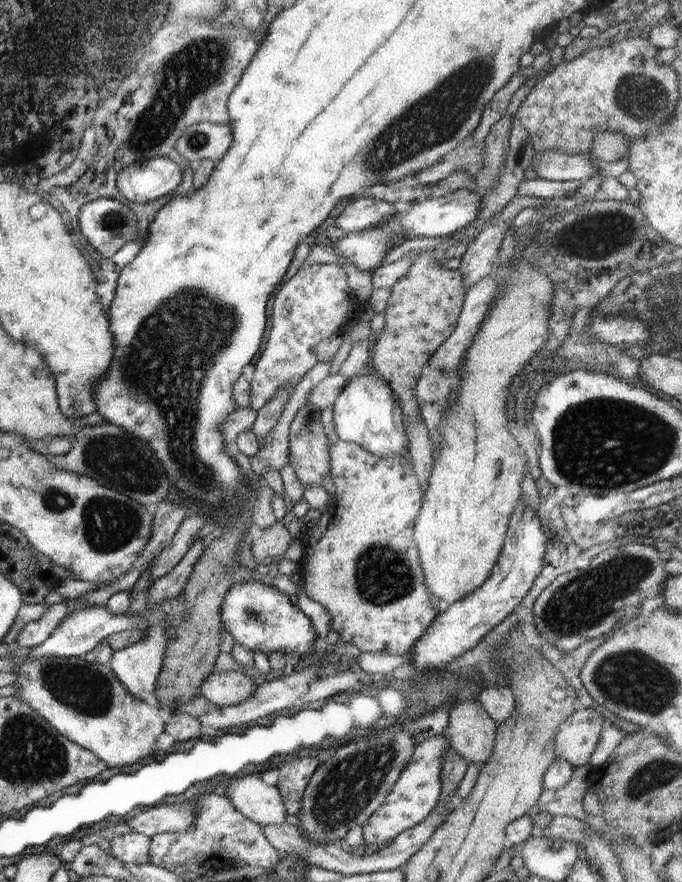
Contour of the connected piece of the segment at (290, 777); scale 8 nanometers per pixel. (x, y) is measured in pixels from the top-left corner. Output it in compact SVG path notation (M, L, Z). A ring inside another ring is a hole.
M300 756L294 758L290 762L286 762L284 766L280 766L279 781L276 785L284 807L288 814L295 814L298 817L300 808L302 808L302 796L304 790L312 778L312 774L318 768L318 758L314 756Z

